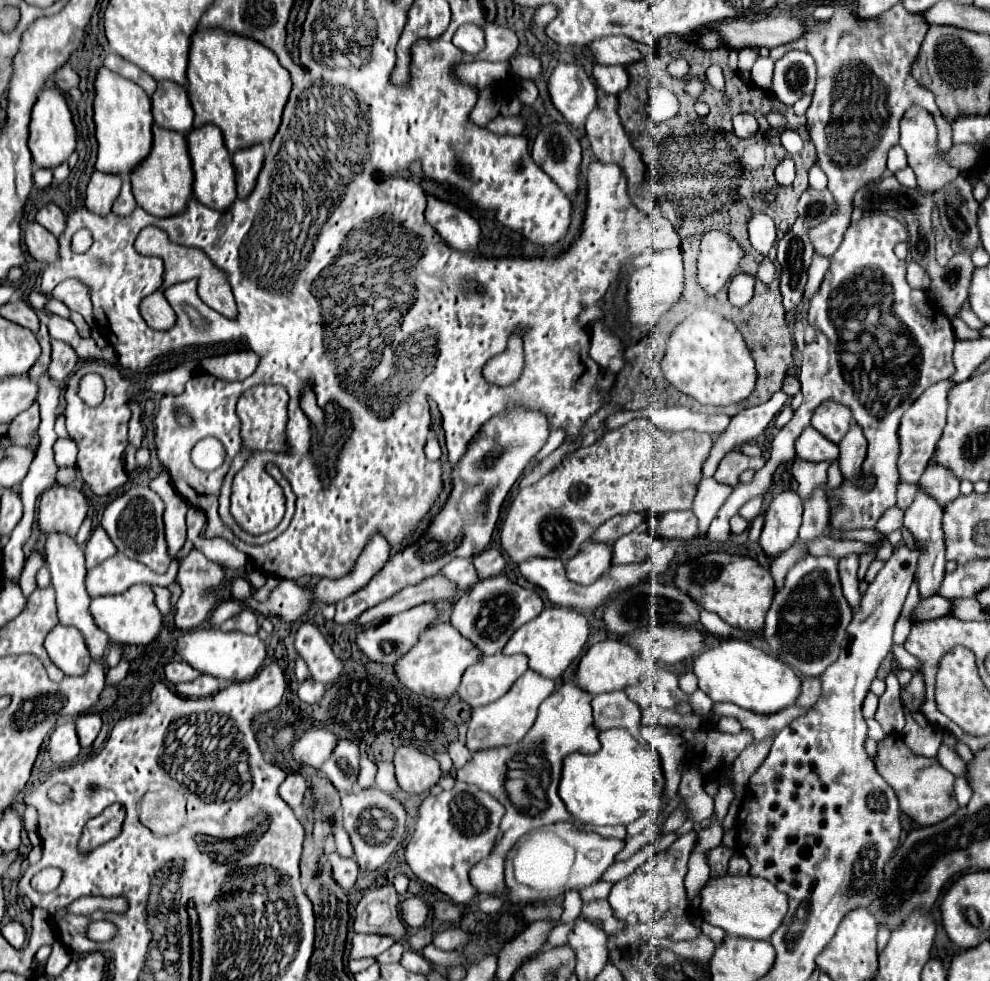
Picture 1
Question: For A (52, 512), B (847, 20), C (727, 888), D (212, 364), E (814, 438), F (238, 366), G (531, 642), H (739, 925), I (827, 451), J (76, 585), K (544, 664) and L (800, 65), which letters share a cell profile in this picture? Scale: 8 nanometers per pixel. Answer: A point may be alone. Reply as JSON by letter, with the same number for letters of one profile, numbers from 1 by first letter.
{"A":1,"B":2,"C":3,"D":4,"E":5,"F":4,"G":6,"H":3,"I":5,"J":7,"K":6,"L":8}

